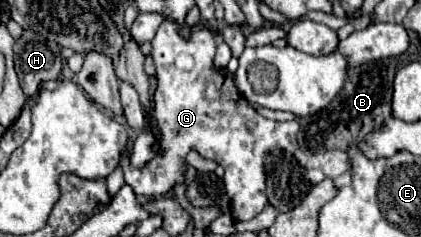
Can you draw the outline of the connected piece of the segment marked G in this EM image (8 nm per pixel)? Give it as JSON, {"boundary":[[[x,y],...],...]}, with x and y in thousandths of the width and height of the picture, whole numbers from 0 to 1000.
{"boundary":[[[387,89],[378,131],[368,139],[359,173],[359,232],[373,283],[373,376],[363,401],[363,502],[378,536],[382,586],[378,586],[378,629],[382,646],[368,646],[368,662],[340,696],[321,705],[311,696],[311,629],[316,629],[316,586],[302,595],[297,646],[287,662],[287,713],[297,738],[297,772],[311,781],[311,797],[325,823],[344,831],[368,831],[368,823],[392,823],[411,806],[416,781],[435,772],[439,755],[439,705],[444,705],[444,646],[468,637],[477,662],[511,679],[515,696],[530,696],[534,713],[534,806],[549,848],[549,907],[558,932],[591,932],[606,907],[615,907],[634,873],[634,831],[629,831],[629,662],[634,646],[648,646],[653,629],[672,629],[677,646],[701,646],[710,629],[705,603],[705,553],[710,519],[705,511],[639,511],[629,502],[601,443],[568,392],[558,359],[558,308],[544,291],[515,291],[506,266],[511,241],[511,139],[487,122],[487,114],[454,114],[454,156],[435,156],[425,139],[425,105],[416,89]]]}

